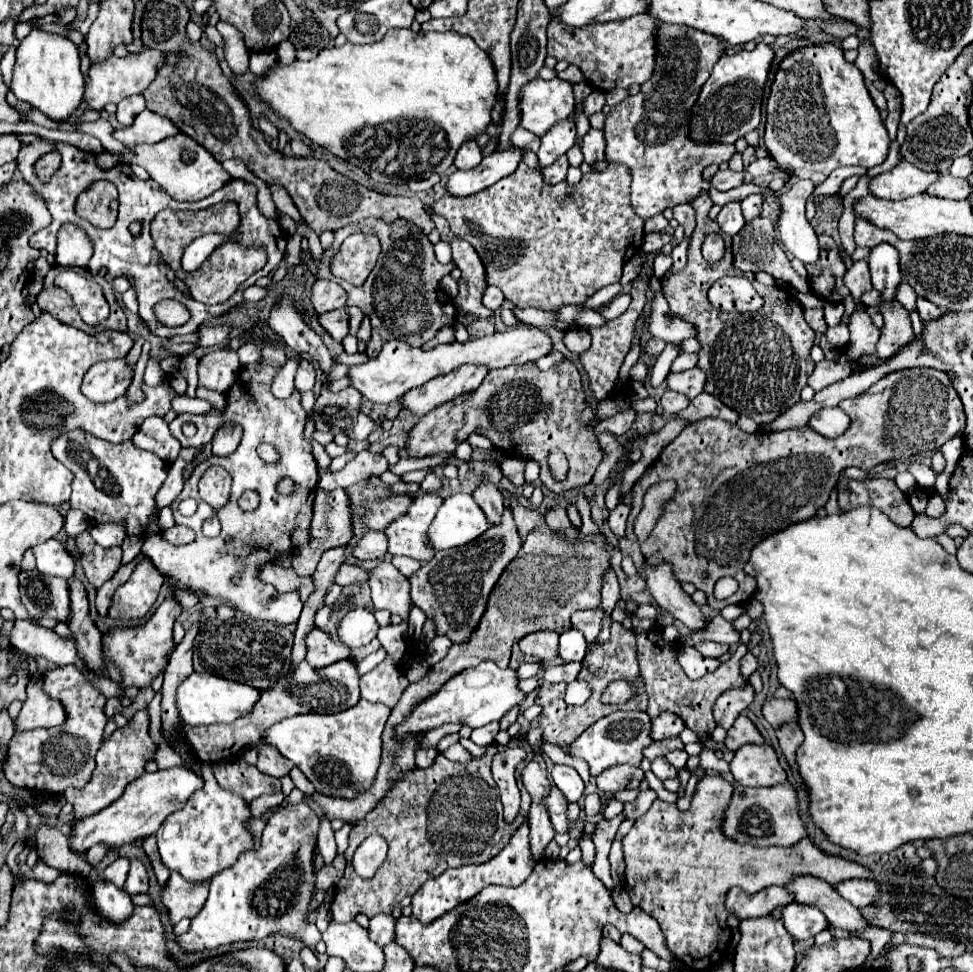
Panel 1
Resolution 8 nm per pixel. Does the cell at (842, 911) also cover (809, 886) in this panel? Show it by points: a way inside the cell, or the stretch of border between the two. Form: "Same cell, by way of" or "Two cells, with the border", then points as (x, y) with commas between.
Same cell, by way of (825, 899)

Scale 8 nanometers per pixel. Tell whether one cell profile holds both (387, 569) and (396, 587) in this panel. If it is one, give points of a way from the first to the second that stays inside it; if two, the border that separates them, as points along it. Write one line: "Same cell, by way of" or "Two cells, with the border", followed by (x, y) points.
Same cell, by way of (394, 578)

